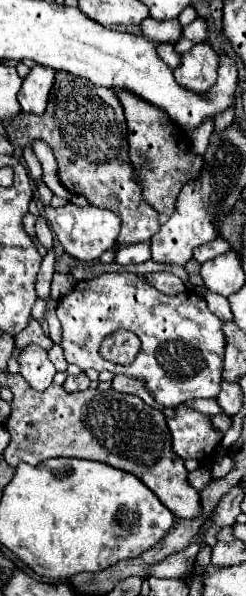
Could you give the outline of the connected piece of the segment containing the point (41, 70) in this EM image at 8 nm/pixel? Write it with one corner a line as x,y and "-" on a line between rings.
36,65
22,83
18,93
18,103
26,113
42,113
48,103
48,93
54,85
56,71
50,67

